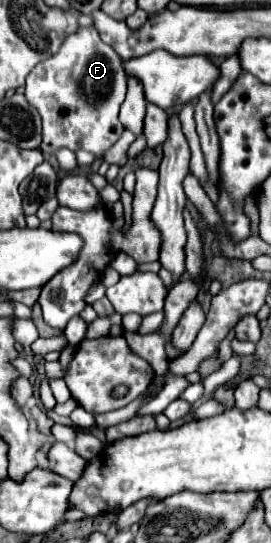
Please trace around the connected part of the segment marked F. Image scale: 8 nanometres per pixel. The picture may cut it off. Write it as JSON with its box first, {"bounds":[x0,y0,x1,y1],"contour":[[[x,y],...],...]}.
{"bounds":[25,27,127,159],"contour":[[[83,27],[69,35],[61,49],[41,61],[25,81],[25,97],[43,119],[41,151],[51,155],[61,147],[71,151],[85,149],[97,159],[103,159],[105,151],[113,147],[125,131],[119,123],[119,107],[125,99],[125,91],[127,77],[123,61],[101,41],[99,33],[93,27]]]}

